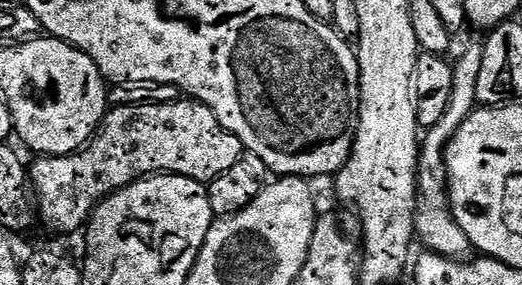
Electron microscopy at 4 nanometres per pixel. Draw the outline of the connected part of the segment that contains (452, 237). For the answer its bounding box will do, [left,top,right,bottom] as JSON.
[415,45,484,259]

